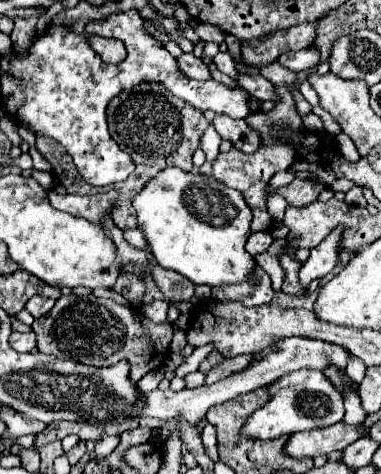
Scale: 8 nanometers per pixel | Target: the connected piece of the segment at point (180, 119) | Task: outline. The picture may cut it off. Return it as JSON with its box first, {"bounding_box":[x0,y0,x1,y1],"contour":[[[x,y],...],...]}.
{"bounding_box":[106,82,210,230],"contour":[[[154,82],[136,84],[130,92],[122,92],[114,96],[114,100],[110,100],[108,104],[106,114],[108,114],[108,130],[114,142],[118,142],[118,146],[126,154],[130,154],[130,158],[136,164],[132,176],[126,178],[126,182],[114,186],[120,194],[114,208],[110,210],[110,216],[120,230],[138,228],[136,212],[132,208],[132,198],[144,188],[148,180],[152,180],[166,166],[178,166],[190,172],[192,152],[200,148],[200,136],[210,126],[210,122],[204,118],[202,112],[198,112],[198,108],[186,104],[182,98],[166,92],[162,84],[154,84]]]}

